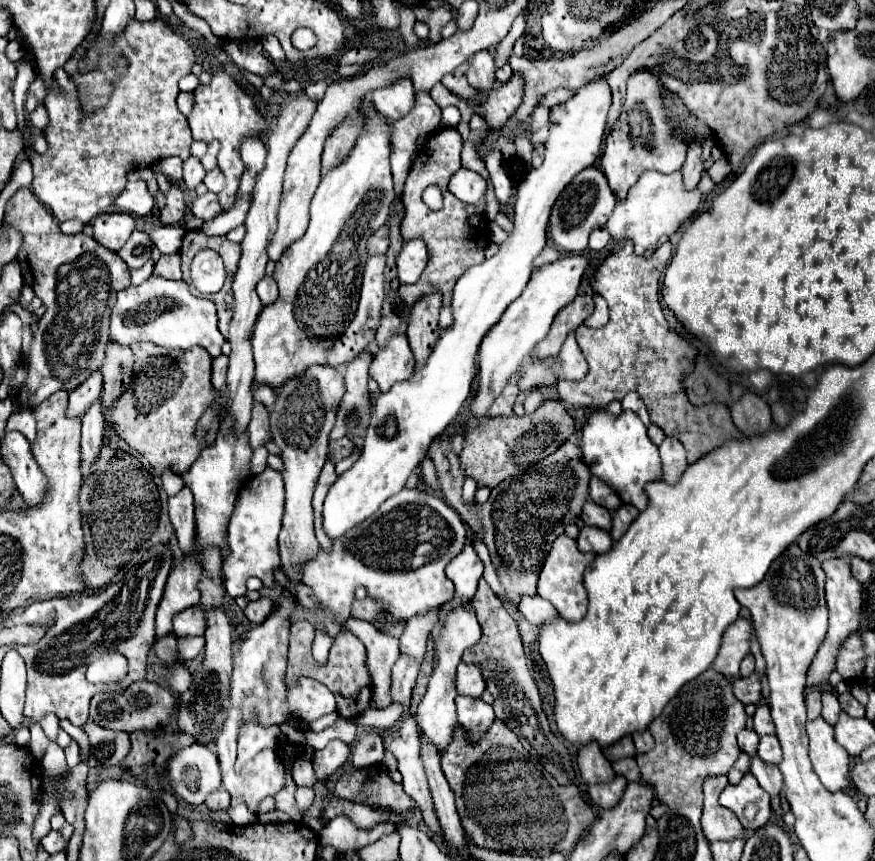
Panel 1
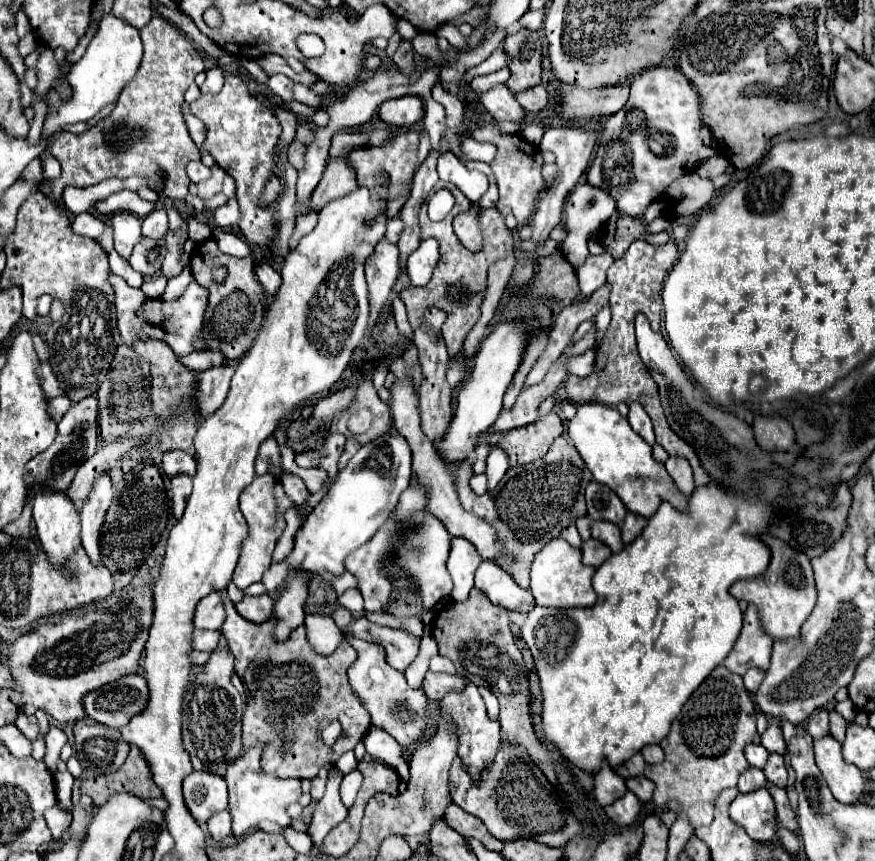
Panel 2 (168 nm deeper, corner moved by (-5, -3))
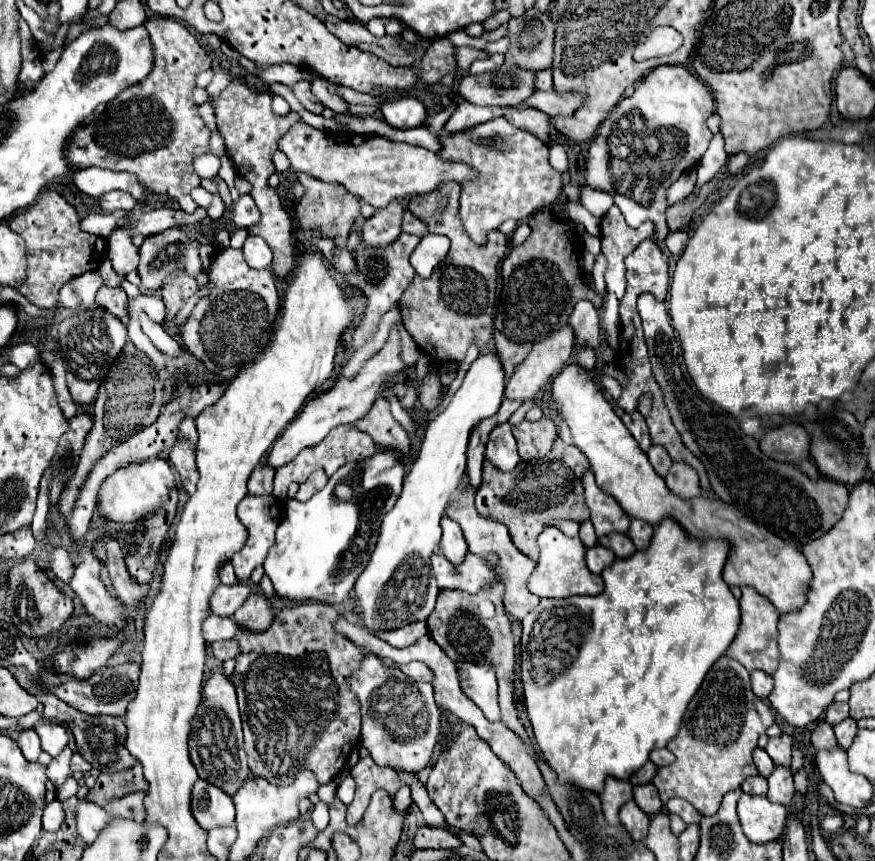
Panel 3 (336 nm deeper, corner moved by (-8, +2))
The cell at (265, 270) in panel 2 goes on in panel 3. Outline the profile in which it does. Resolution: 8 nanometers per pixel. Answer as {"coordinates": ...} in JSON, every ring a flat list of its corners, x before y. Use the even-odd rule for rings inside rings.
{"coordinates":[[253,234,247,236,247,240,243,244,243,254,245,254,245,260,251,268,261,270,261,268,271,266,271,248,259,236,253,236]]}

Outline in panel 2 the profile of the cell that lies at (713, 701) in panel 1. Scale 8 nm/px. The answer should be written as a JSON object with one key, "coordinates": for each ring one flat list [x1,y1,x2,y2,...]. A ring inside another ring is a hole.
{"coordinates":[[724,665,716,667,690,695,678,717,672,721,668,737,662,739,660,747,664,749,666,759,658,765,646,765,644,769,644,775,656,785,652,801,662,809,670,801,678,801,692,827,710,825,716,793,726,787,736,787,738,775,750,767,744,757,744,747,752,743,754,735,756,705,752,703,742,677,734,675]]}

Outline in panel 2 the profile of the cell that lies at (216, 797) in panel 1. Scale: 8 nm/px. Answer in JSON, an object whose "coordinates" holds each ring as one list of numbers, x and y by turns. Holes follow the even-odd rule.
{"coordinates":[[224,809,222,813,216,813,214,817,210,817,208,831,210,831,212,839,216,839,216,841,226,839,230,835,230,823,232,823,232,817,230,817,228,809]]}

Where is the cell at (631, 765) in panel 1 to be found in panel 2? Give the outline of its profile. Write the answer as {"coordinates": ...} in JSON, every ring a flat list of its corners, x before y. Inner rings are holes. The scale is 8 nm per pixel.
{"coordinates":[[644,775,642,777,628,777,626,779,626,787,636,793,636,797,640,801,650,801,652,799,652,791,654,791,654,783,650,779,646,779]]}

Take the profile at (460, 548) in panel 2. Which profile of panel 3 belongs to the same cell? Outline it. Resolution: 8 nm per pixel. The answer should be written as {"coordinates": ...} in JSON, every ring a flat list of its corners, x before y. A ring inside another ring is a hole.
{"coordinates":[[443,516,441,528,443,528,443,536,441,536,439,546,441,546,443,556,453,564,461,564,467,554,467,542,465,542,465,536,463,536,459,524,455,520,451,520,449,516]]}

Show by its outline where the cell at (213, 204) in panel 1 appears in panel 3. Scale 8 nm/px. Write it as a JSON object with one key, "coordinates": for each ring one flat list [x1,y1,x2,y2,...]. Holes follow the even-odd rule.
{"coordinates":[[243,194,231,208,233,212,233,222,237,228,245,228,249,230,253,224,257,224,261,220,261,214,259,214,259,208,257,204,253,202,253,198,249,194]]}

